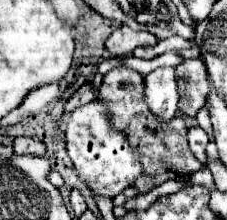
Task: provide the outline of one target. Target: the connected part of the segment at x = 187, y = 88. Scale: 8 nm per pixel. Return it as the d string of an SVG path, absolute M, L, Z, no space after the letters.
M185 59L181 65L177 65L177 77L181 89L179 109L185 115L195 117L205 105L205 95L209 91L209 75L205 71L203 59Z

